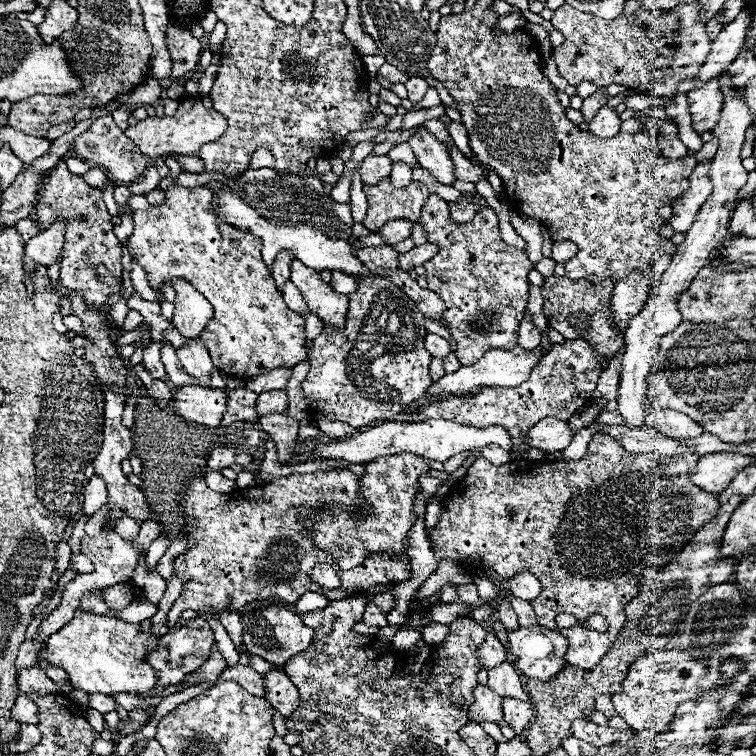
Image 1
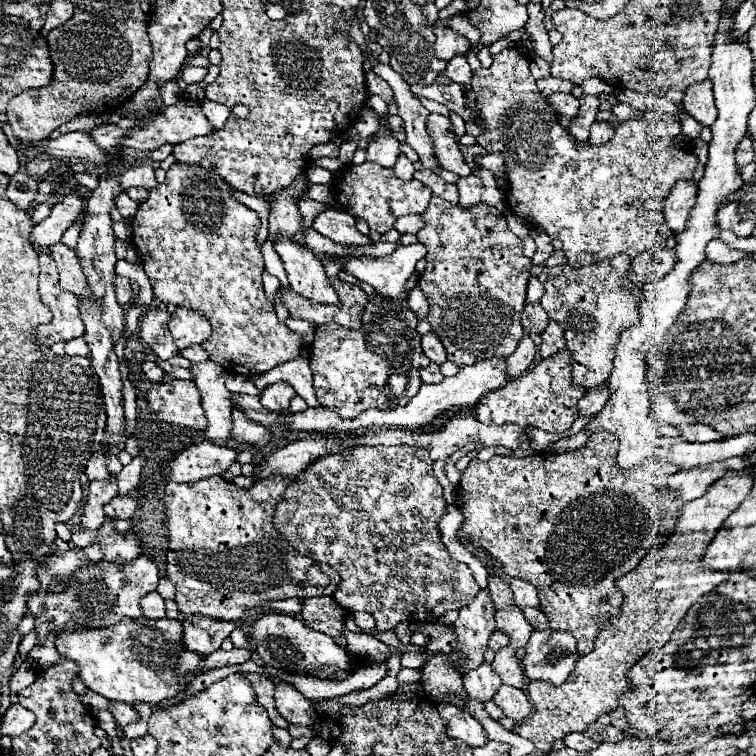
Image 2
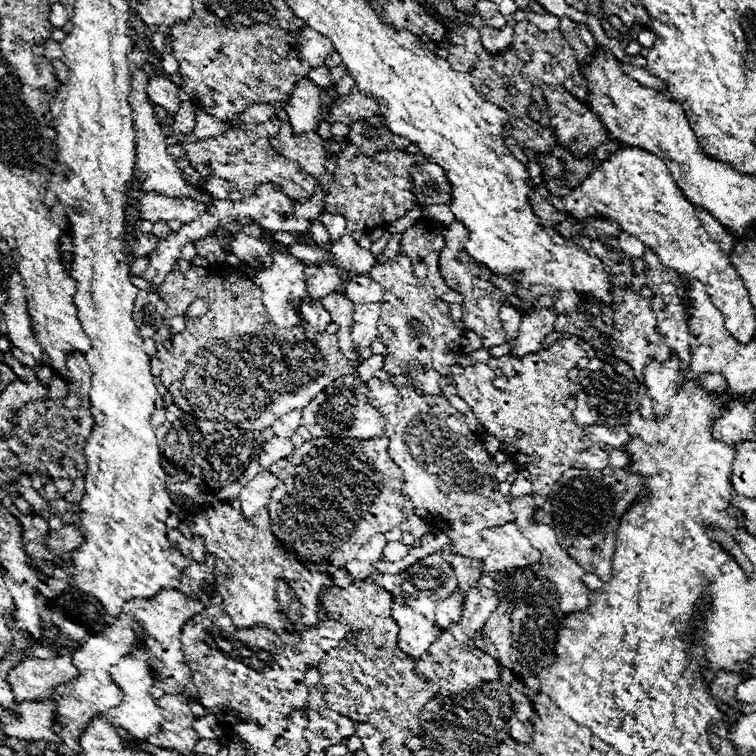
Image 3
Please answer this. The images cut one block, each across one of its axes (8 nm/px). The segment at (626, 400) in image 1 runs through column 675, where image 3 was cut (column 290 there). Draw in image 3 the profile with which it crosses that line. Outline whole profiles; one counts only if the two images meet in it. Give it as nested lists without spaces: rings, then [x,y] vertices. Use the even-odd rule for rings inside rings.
[[[282,246],[280,250],[278,248],[272,248],[272,256],[274,256],[272,266],[268,270],[256,272],[250,278],[262,290],[262,300],[264,300],[266,314],[268,314],[270,322],[274,326],[284,326],[286,330],[290,330],[290,328],[298,326],[298,322],[300,322],[300,306],[308,298],[304,266],[302,266],[302,262],[298,262],[294,256],[288,254],[288,248],[286,246]]]

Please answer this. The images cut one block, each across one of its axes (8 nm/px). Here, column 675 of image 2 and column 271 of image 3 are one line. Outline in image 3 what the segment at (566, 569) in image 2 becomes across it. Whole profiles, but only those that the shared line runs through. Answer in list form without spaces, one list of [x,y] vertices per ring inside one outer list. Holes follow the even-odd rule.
[[[384,436],[370,440],[310,438],[300,448],[296,448],[290,458],[282,458],[268,468],[284,486],[284,490],[274,488],[268,502],[272,532],[282,542],[284,550],[294,552],[304,562],[344,568],[344,564],[356,558],[356,552],[370,540],[370,536],[378,532],[386,534],[394,526],[400,526],[400,522],[404,522],[408,516],[412,516],[414,506],[402,494],[404,476],[388,456],[386,446],[388,438]]]

